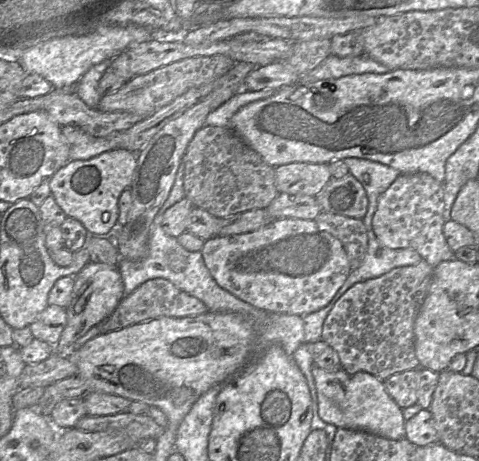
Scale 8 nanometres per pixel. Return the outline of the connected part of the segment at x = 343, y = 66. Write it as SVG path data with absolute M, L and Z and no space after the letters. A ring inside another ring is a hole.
M365 53L355 57L330 55L325 59L325 63L333 78L363 73L385 74L390 71L387 66L375 61Z

